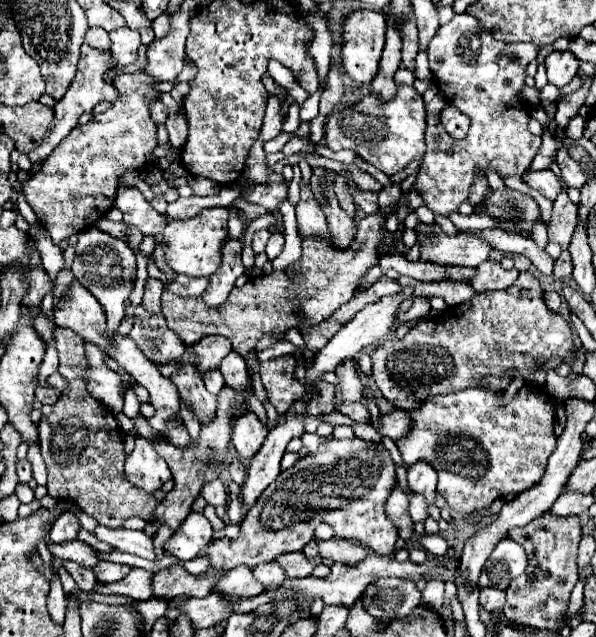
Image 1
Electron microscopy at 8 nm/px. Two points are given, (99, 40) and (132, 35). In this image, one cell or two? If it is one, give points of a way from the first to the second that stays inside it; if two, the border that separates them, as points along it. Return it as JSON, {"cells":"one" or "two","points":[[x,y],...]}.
{"cells":"two","points":[[109,33],[112,54],[113,57],[115,57],[115,59],[117,60],[119,67]]}

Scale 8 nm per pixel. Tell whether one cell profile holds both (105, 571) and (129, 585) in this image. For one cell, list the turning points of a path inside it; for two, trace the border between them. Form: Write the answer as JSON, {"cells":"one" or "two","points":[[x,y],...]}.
{"cells":"two","points":[[98,582],[112,583],[120,581],[126,574],[128,574],[128,572],[130,572],[131,568]]}

